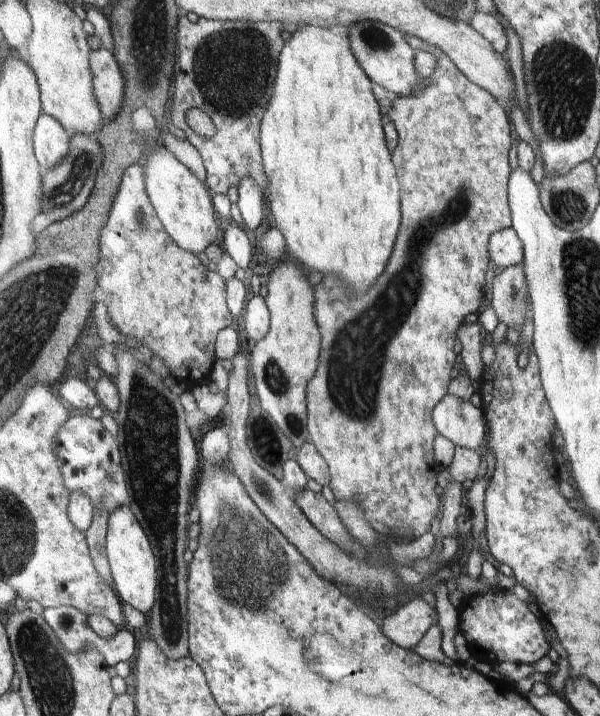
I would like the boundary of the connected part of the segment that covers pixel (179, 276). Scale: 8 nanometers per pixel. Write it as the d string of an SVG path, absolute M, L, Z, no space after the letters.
M141 162L124 171L108 222L101 230L99 239L100 262L96 266L96 280L102 290L110 292L110 302L106 304L110 323L126 336L130 345L148 348L152 356L163 360L169 369L169 376L186 384L188 389L198 384L208 384L216 358L215 340L218 333L235 325L237 319L227 306L225 280L202 264L197 255L180 248L166 232L146 194Z

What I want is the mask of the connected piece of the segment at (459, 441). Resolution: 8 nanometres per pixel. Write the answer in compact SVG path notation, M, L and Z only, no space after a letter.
M446 394L442 400L432 409L432 420L436 430L440 435L445 436L453 442L456 447L464 447L474 452L478 452L480 456L486 457L486 449L482 447L484 441L484 411L482 407L472 405L470 401L460 400L456 396Z

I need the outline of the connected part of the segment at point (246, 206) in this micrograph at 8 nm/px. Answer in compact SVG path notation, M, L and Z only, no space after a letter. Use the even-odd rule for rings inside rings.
M250 176L242 178L242 182L237 188L239 197L236 203L242 215L242 220L244 220L244 224L246 224L248 229L257 231L265 213L265 209L262 208L264 206L262 188Z

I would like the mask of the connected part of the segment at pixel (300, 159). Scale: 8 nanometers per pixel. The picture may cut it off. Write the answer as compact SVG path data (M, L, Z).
M302 24L291 34L291 38L284 42L280 56L278 56L278 66L276 68L276 80L274 80L274 92L270 98L268 108L264 110L262 122L260 122L260 146L262 155L262 166L268 178L268 206L276 228L282 232L286 242L289 258L296 261L302 268L310 268L318 274L332 274L338 280L346 282L350 286L350 291L354 294L364 294L372 284L378 280L378 276L384 272L388 258L392 254L398 226L400 226L401 206L400 206L400 182L398 182L398 172L396 166L392 164L391 152L385 139L385 132L381 122L382 113L378 100L372 92L372 81L366 76L364 70L357 62L356 57L350 48L348 36L336 34L329 28L314 27Z

